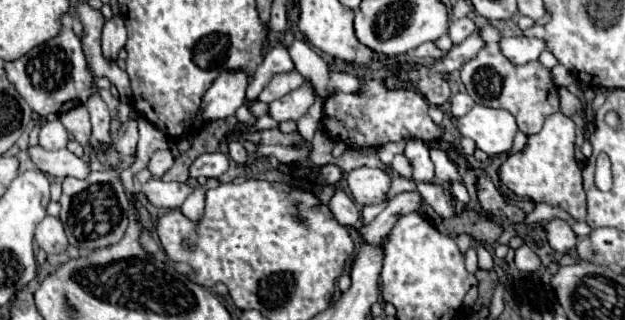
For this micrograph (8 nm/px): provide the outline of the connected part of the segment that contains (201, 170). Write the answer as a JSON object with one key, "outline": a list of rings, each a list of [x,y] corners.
{"outline":[[[213,152],[213,154],[201,154],[189,168],[191,178],[199,176],[209,176],[209,178],[219,178],[225,174],[229,168],[229,160],[223,152]]]}

